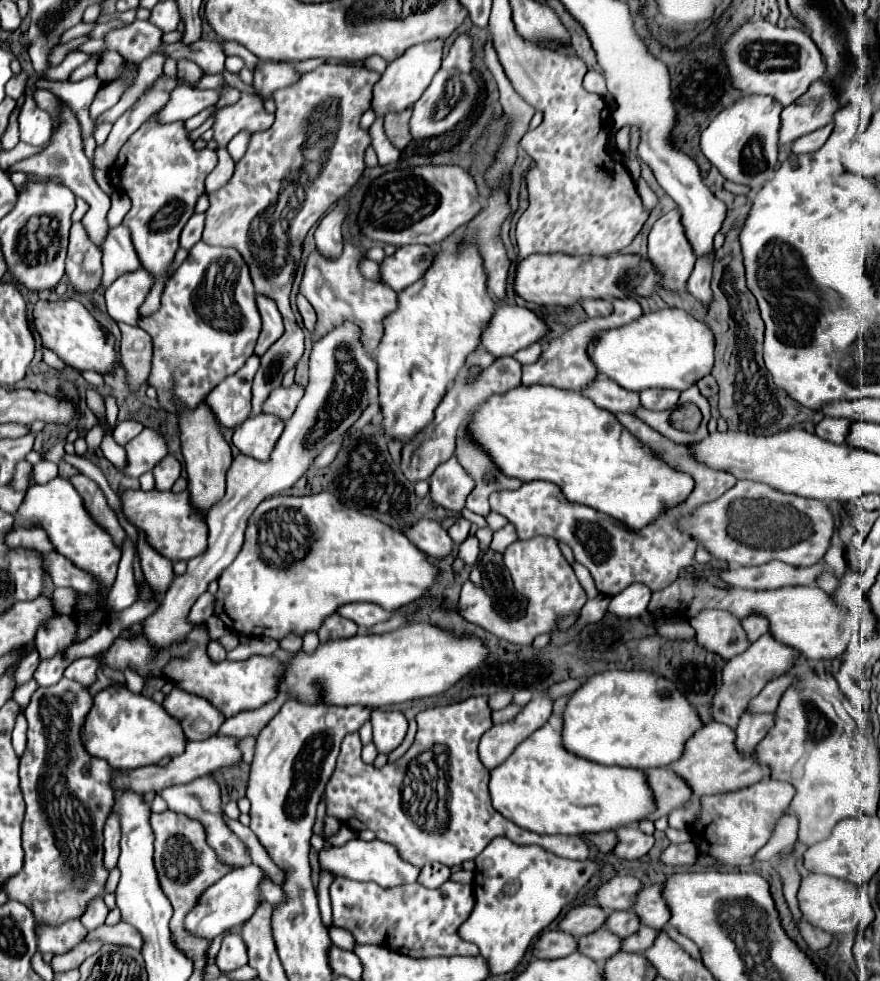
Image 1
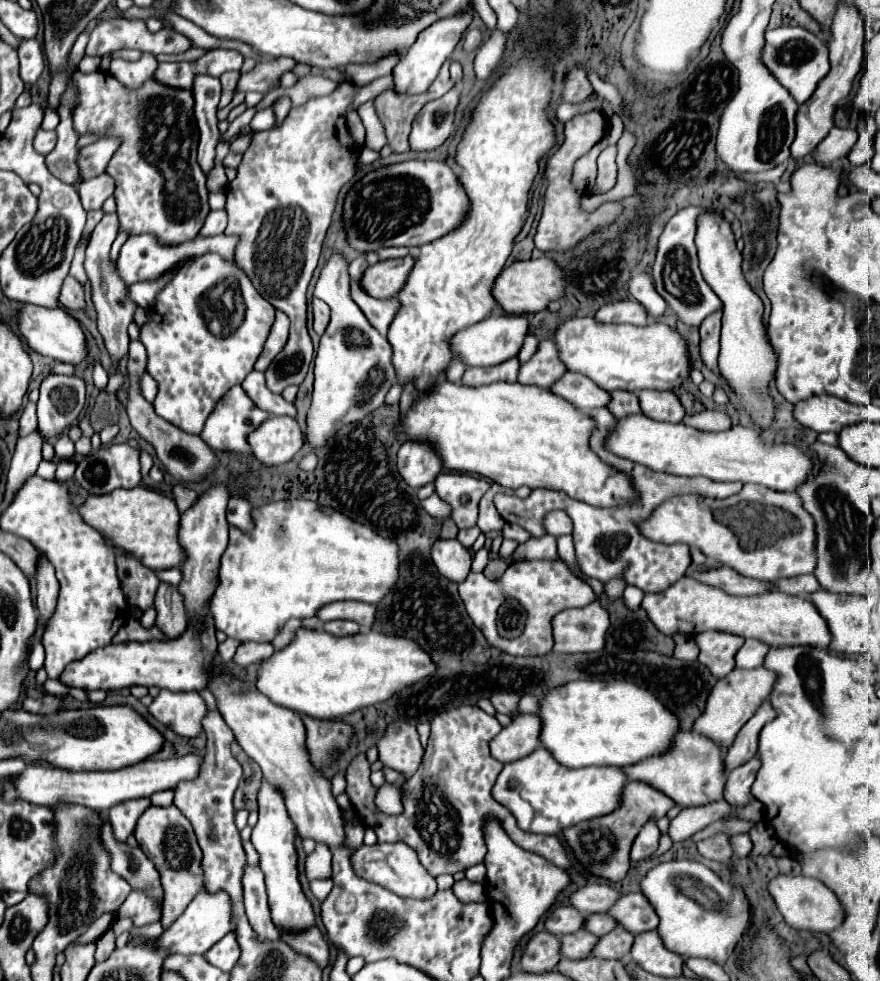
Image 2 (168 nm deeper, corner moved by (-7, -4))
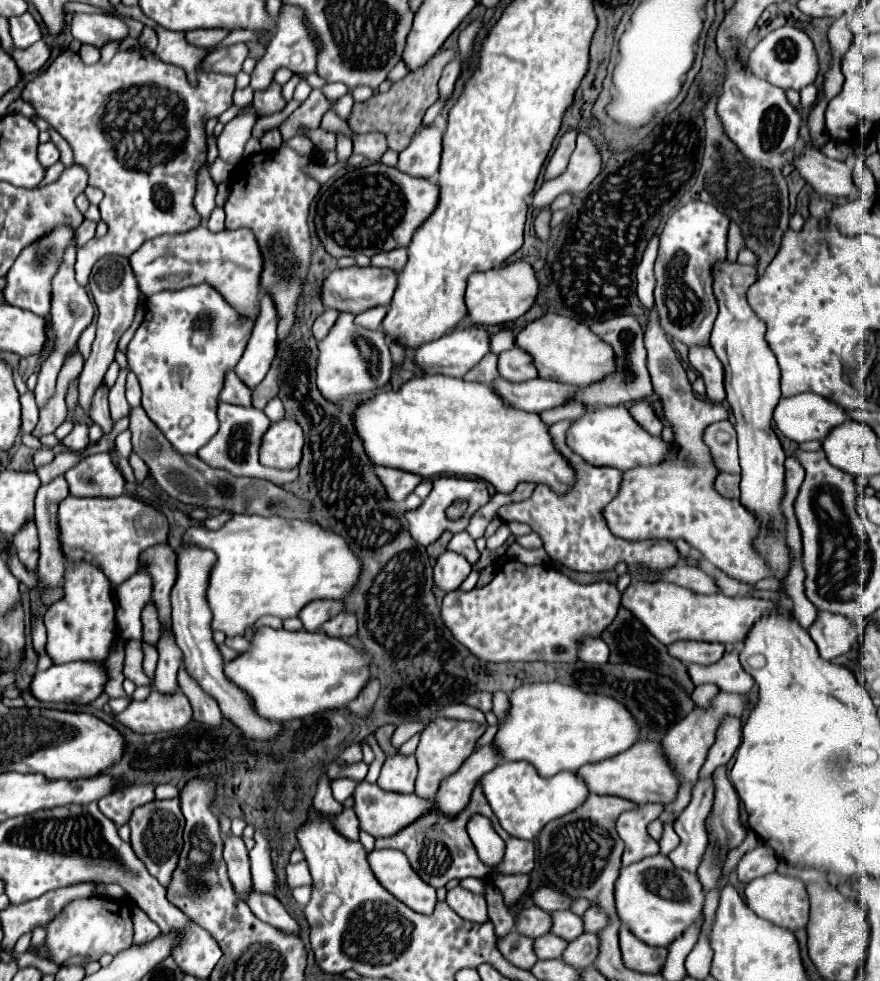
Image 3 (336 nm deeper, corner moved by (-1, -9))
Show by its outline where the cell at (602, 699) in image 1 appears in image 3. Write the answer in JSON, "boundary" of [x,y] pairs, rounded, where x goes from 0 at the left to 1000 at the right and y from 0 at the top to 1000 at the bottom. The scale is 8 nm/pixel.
{"boundary":[[[616,695],[616,697],[595,697],[589,705],[580,707],[580,730],[568,736],[568,744],[561,752],[561,758],[570,767],[573,775],[600,775],[611,789],[630,791],[641,785],[655,787],[664,779],[684,777],[711,767],[727,752],[727,738],[716,728],[716,724],[702,714],[686,707],[666,707],[659,701],[643,699],[636,695]]]}

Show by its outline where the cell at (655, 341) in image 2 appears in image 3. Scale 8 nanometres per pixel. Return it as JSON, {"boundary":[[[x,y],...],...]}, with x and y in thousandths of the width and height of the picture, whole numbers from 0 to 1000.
{"boundary":[[[618,320],[616,324],[600,330],[589,343],[586,351],[605,361],[609,367],[611,381],[620,387],[634,387],[666,396],[675,389],[686,387],[700,379],[700,359],[698,355],[677,343],[666,330],[645,326],[634,320]]]}

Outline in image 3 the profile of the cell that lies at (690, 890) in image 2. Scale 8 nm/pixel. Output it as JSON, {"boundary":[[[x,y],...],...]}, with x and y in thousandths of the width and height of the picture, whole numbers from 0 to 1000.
{"boundary":[[[745,871],[707,885],[698,915],[705,940],[739,964],[761,964],[798,934],[800,924],[800,907],[793,893],[768,885],[755,871]]]}

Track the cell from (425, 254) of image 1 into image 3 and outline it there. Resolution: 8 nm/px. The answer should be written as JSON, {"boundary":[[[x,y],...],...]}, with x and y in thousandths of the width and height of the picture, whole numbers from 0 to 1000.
{"boundary":[[[427,271],[384,273],[370,283],[370,290],[366,296],[366,308],[370,314],[380,314],[384,318],[409,320],[425,312],[441,312],[448,302],[450,290],[452,290],[452,279],[445,277],[443,273],[427,273]]]}

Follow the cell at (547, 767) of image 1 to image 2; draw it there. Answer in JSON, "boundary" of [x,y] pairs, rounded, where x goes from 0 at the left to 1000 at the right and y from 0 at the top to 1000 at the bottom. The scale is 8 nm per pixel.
{"boundary":[[[611,761],[607,768],[573,780],[564,794],[559,812],[586,833],[589,843],[602,849],[634,851],[639,845],[659,837],[695,829],[705,821],[705,808],[711,790],[700,782],[639,782],[623,764]]]}

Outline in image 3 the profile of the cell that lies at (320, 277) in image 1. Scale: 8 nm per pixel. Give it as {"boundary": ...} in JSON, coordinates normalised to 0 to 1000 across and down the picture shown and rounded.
{"boundary":[[[439,312],[420,314],[420,316],[411,318],[411,320],[407,320],[405,326],[407,326],[409,332],[414,332],[414,334],[418,334],[418,336],[430,336],[432,330],[434,330],[434,326],[436,326],[436,322],[439,322],[439,318],[441,318]]]}

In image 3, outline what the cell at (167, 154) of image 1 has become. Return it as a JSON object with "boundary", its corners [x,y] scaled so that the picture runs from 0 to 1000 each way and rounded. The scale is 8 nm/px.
{"boundary":[[[155,49],[155,51],[141,51],[141,53],[134,53],[125,65],[107,65],[107,67],[98,67],[93,65],[91,57],[84,55],[84,53],[70,53],[59,65],[57,69],[41,77],[39,82],[32,84],[32,88],[27,90],[25,94],[25,100],[27,102],[34,102],[34,106],[41,110],[43,118],[48,118],[55,126],[59,126],[68,139],[80,147],[82,155],[84,155],[84,165],[93,167],[100,177],[102,177],[102,183],[100,188],[107,190],[107,192],[114,192],[118,196],[118,204],[114,206],[114,218],[116,218],[116,224],[123,228],[123,236],[118,243],[114,245],[102,245],[98,251],[91,253],[91,257],[86,259],[86,285],[89,290],[98,292],[100,290],[100,281],[102,281],[102,275],[107,271],[109,265],[114,265],[118,259],[136,259],[136,261],[148,261],[152,255],[157,255],[166,245],[175,243],[175,241],[182,241],[182,239],[207,239],[207,236],[214,236],[218,232],[225,232],[230,228],[230,220],[223,216],[220,212],[220,194],[223,194],[223,161],[225,161],[225,169],[230,169],[230,163],[234,161],[234,137],[232,137],[232,122],[236,120],[243,120],[252,114],[257,114],[261,108],[264,108],[264,94],[266,94],[266,77],[252,77],[252,75],[232,75],[227,71],[225,73],[225,84],[230,84],[230,88],[223,88],[218,90],[211,82],[211,75],[207,69],[202,67],[195,67],[195,65],[186,65],[182,63],[168,49]]]}

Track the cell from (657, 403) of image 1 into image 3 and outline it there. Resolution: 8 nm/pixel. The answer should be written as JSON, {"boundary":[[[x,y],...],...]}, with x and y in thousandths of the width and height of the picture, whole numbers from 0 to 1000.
{"boundary":[[[725,408],[725,410],[720,410],[720,412],[716,414],[716,422],[718,422],[718,426],[720,426],[732,438],[736,438],[739,442],[743,442],[743,444],[750,444],[750,442],[752,442],[755,432],[752,432],[752,428],[748,426],[748,422],[743,420],[743,416],[741,416],[741,412],[739,412],[736,408]]]}

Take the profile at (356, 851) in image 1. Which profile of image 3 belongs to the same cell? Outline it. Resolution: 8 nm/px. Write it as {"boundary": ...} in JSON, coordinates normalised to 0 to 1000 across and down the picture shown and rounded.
{"boundary":[[[423,866],[418,881],[427,897],[455,919],[477,932],[489,932],[495,922],[495,907],[484,901],[468,885],[459,869]]]}

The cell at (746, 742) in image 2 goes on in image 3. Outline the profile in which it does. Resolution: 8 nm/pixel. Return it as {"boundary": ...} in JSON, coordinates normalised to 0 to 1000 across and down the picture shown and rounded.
{"boundary":[[[809,789],[789,797],[786,815],[780,826],[768,834],[766,846],[773,852],[773,862],[759,871],[759,875],[777,887],[791,889],[795,873],[805,860],[800,838],[811,820],[811,793]]]}

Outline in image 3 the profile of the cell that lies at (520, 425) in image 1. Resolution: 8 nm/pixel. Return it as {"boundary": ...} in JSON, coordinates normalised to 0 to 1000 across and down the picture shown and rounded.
{"boundary":[[[480,383],[480,385],[468,385],[466,389],[457,391],[457,396],[452,400],[432,400],[430,404],[425,404],[423,408],[414,410],[407,414],[407,420],[402,420],[402,434],[407,436],[407,444],[411,444],[411,451],[416,453],[416,461],[420,461],[420,469],[425,469],[425,473],[430,475],[443,475],[443,477],[455,477],[461,481],[470,481],[480,487],[491,487],[491,485],[532,485],[532,487],[545,487],[557,491],[564,502],[582,502],[589,493],[593,491],[605,491],[605,493],[620,493],[623,497],[627,497],[632,504],[643,504],[652,491],[655,491],[655,479],[650,477],[650,473],[636,463],[636,459],[630,455],[630,449],[625,444],[625,434],[614,426],[614,422],[607,420],[593,420],[589,416],[582,416],[580,412],[575,412],[557,393],[543,391],[543,389],[527,389],[523,385],[511,385],[511,383]]]}

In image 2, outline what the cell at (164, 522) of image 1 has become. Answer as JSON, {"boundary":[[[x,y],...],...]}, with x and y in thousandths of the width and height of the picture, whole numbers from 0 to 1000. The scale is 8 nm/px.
{"boundary":[[[164,496],[132,498],[123,505],[100,505],[89,521],[95,533],[107,537],[127,560],[159,570],[159,574],[173,582],[205,578],[209,572],[209,562],[202,554],[205,523],[200,513],[189,505]]]}

